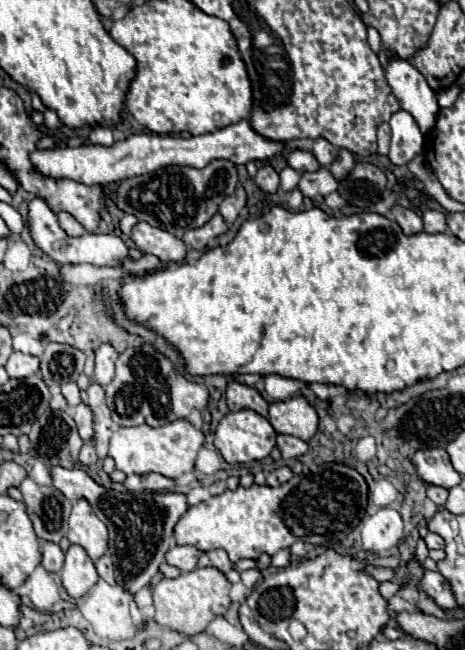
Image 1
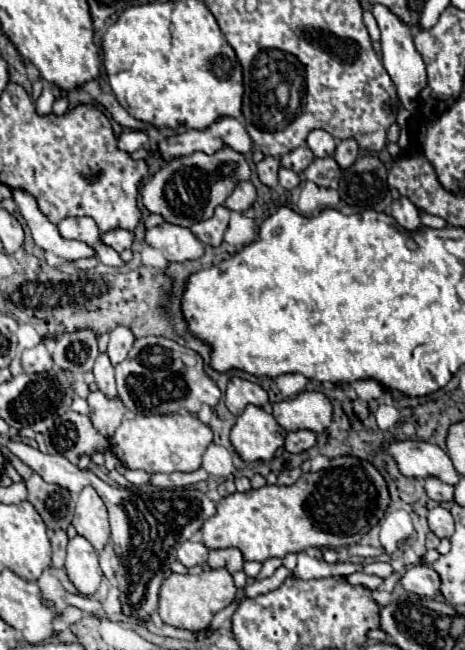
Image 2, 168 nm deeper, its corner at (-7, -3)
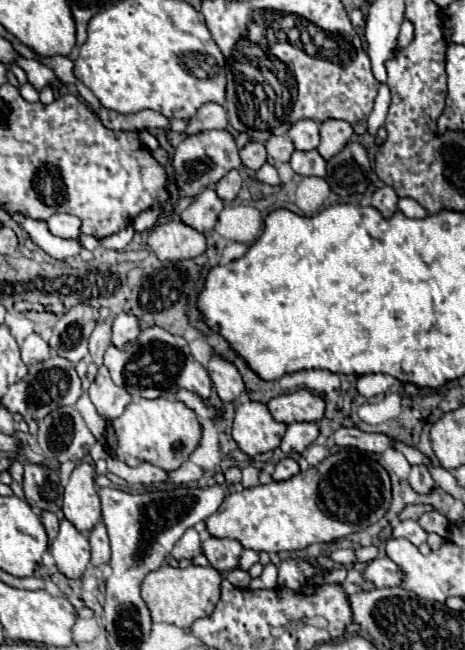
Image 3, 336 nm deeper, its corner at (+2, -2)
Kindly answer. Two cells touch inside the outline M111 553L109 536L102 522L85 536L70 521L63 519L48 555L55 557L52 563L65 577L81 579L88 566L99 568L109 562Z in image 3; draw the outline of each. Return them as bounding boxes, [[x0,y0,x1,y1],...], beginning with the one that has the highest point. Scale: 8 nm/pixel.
[[48,519,90,579],[88,522,111,567]]

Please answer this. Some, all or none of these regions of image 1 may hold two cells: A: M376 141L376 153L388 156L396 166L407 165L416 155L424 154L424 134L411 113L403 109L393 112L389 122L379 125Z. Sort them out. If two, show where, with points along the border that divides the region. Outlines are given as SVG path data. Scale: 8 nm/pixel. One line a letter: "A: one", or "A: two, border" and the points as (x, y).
A: two, border (388, 122), (390, 129), (388, 155)

